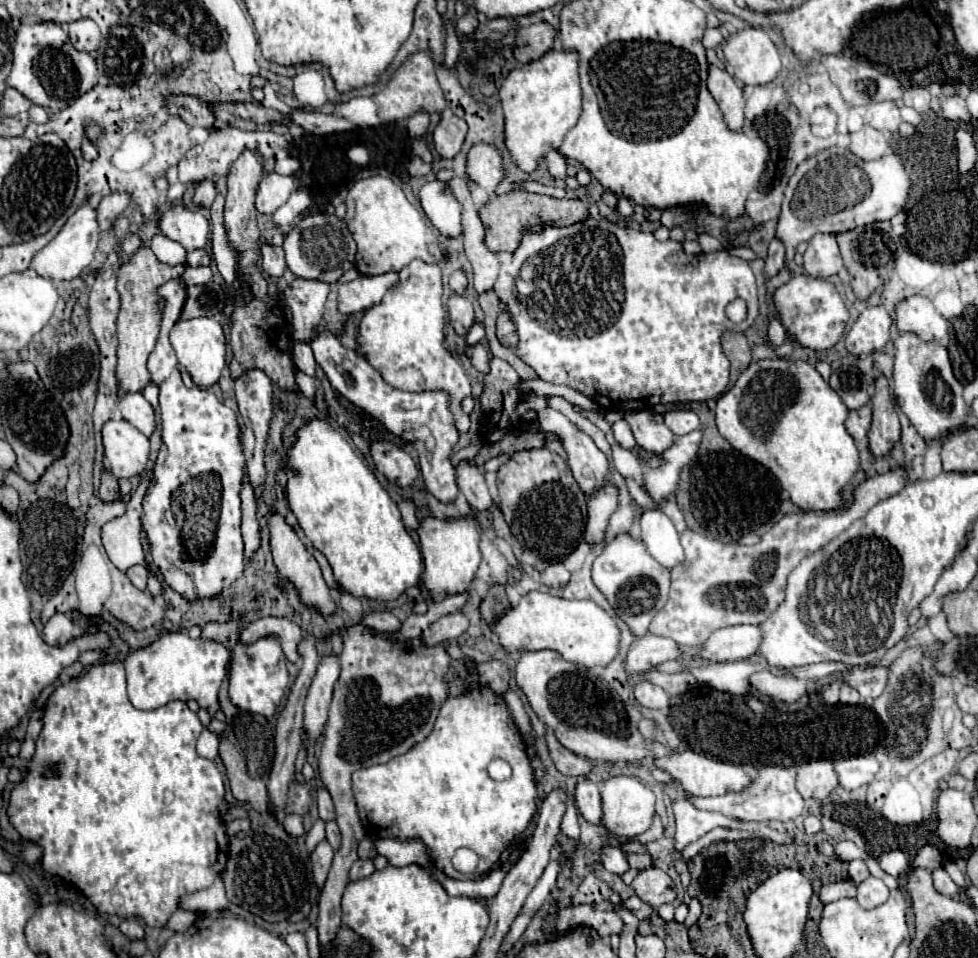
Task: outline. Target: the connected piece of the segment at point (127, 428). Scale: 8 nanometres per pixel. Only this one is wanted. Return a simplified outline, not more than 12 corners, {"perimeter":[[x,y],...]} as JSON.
{"perimeter":[[123,418],[103,424],[115,478],[145,472],[149,438]]}

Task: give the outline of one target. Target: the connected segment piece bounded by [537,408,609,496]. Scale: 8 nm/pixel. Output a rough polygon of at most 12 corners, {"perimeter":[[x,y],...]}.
{"perimeter":[[553,408],[541,430],[559,436],[577,484],[589,496],[605,482],[607,456]]}

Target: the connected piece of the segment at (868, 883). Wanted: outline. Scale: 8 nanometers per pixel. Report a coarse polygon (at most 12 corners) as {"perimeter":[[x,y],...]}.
{"perimeter":[[869,876],[857,886],[857,902],[865,910],[885,904],[889,888]]}

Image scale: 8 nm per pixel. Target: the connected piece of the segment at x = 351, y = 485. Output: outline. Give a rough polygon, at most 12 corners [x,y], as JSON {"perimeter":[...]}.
{"perimeter":[[327,420],[287,450],[287,500],[337,582],[395,600],[423,560]]}

